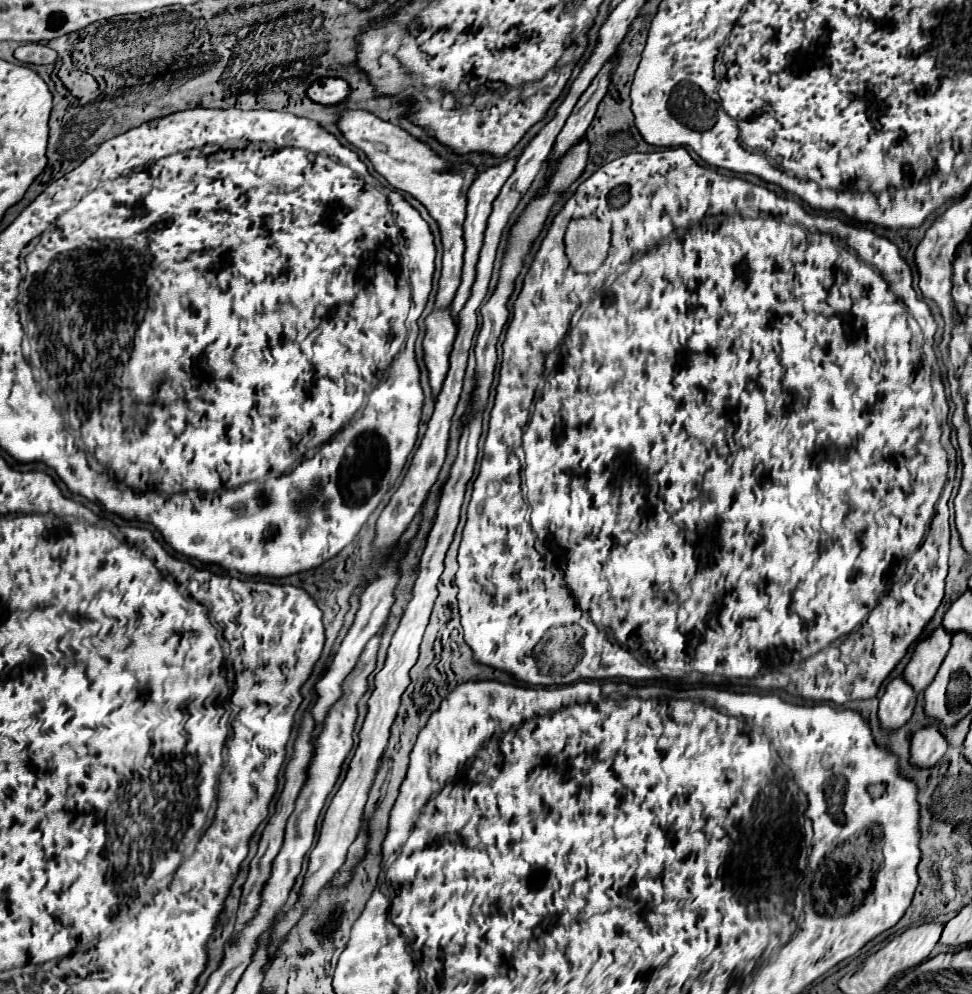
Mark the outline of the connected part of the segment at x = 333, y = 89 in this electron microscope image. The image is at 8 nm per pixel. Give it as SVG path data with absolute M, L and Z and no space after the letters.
M322 78L312 82L306 94L318 104L340 104L348 96L348 84L342 78Z

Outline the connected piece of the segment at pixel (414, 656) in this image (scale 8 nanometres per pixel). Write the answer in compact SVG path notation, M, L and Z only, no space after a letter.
M476 416L476 424L468 424L468 428L462 430L458 458L456 458L456 462L454 462L454 466L450 470L448 482L442 488L436 520L434 520L434 526L432 526L432 530L428 534L424 554L420 558L418 578L416 578L416 584L412 588L412 600L408 602L408 606L404 610L404 616L402 616L402 620L398 624L398 630L396 630L396 634L392 638L392 644L390 644L388 656L386 656L386 664L374 678L376 688L374 688L374 692L372 692L372 696L368 700L368 714L366 714L366 720L364 720L362 730L360 730L360 744L356 748L356 754L354 754L354 758L350 762L348 774L346 774L340 790L332 798L330 808L326 810L326 816L324 816L324 822L322 822L322 828L320 828L318 844L310 852L310 866L308 866L304 886L302 886L302 900L300 900L298 908L284 914L280 924L276 926L276 932L272 934L272 950L276 950L278 944L282 944L284 936L290 932L292 924L296 924L296 920L300 920L300 916L308 910L308 900L312 900L312 896L316 896L316 892L320 892L318 888L324 886L336 874L336 870L346 862L348 848L350 848L350 844L356 840L356 836L360 832L364 804L368 800L368 792L370 792L370 786L374 782L374 774L378 770L380 756L382 756L382 752L384 752L384 748L388 744L390 726L392 726L392 722L396 718L396 712L398 712L398 706L400 706L400 696L404 694L404 690L410 684L408 672L418 660L418 646L422 642L422 634L426 630L426 624L428 624L428 618L430 618L430 612L432 612L432 604L434 604L434 600L438 596L436 584L438 584L438 578L440 578L440 574L444 570L446 550L448 550L448 546L452 542L452 536L454 536L454 530L458 526L460 506L462 506L462 500L464 500L466 484L472 478L472 470L474 470L474 462L476 462L476 454L478 454L480 430L482 430L482 416Z

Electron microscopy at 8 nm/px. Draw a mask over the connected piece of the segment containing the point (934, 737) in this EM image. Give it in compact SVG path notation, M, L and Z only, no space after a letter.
M928 724L912 736L912 762L918 766L934 766L948 750L948 740L936 724Z

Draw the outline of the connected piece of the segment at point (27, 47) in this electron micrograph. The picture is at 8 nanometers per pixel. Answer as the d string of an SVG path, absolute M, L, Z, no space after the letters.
M24 44L16 48L16 60L26 64L50 64L56 60L56 52L42 44Z

